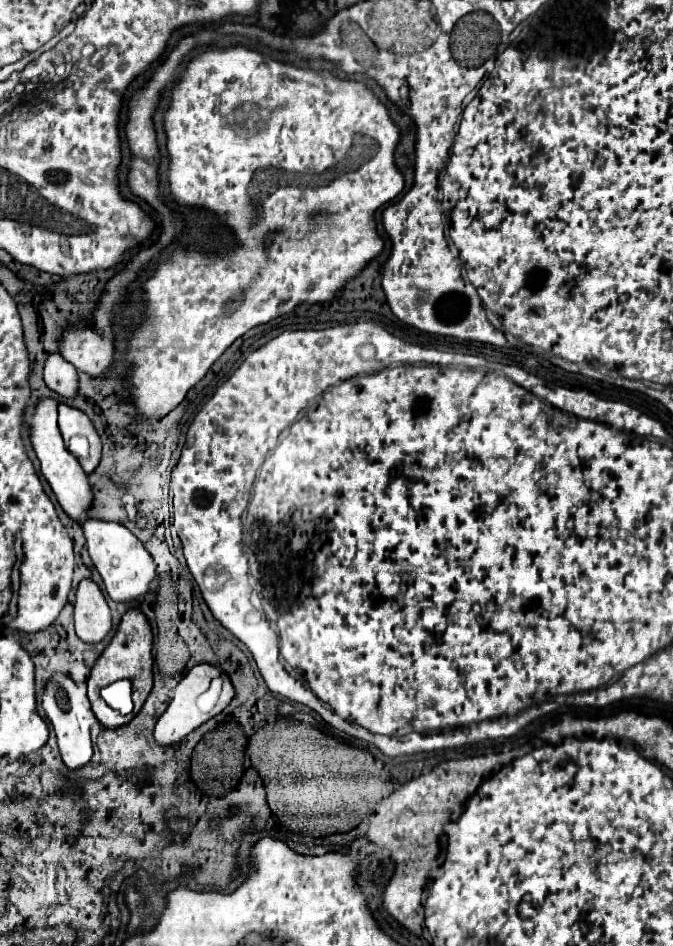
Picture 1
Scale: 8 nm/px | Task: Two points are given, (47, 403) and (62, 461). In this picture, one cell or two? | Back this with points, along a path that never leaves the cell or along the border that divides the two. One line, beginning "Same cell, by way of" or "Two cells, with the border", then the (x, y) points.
Same cell, by way of (43, 433)

